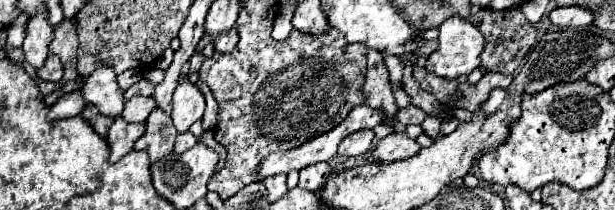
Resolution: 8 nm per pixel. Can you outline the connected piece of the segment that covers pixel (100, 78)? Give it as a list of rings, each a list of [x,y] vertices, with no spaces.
[[[103,65],[95,69],[81,87],[83,99],[99,107],[103,115],[119,117],[123,111],[123,91],[117,85],[115,73],[111,67]]]

